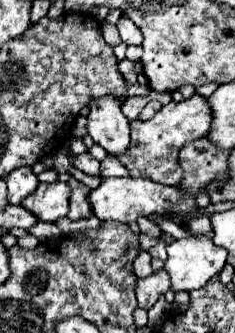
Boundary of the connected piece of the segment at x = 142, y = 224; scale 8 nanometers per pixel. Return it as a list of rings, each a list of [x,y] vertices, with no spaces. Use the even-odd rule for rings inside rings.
[[[149,217],[137,219],[137,225],[139,225],[141,233],[145,233],[145,235],[149,235],[149,237],[159,237],[159,235],[161,235],[161,229],[159,229]]]

